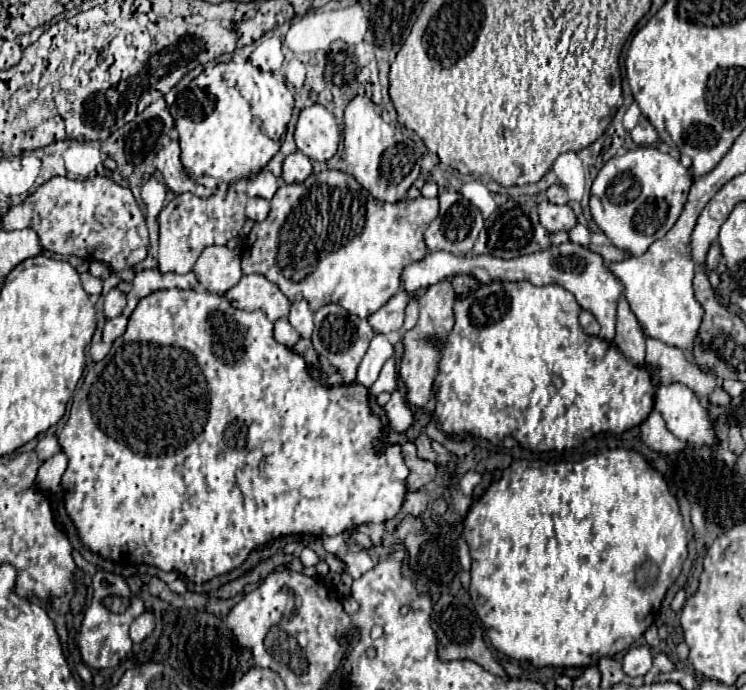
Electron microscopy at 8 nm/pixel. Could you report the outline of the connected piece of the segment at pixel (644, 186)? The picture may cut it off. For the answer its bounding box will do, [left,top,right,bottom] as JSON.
[589,147,693,255]

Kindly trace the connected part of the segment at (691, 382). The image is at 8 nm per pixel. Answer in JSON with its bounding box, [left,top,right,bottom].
[645,337,717,399]

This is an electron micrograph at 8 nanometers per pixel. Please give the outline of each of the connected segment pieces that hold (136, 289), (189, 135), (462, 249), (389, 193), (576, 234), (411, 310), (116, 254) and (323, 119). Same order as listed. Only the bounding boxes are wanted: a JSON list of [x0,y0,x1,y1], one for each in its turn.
[[123,269,197,317],[171,63,293,187],[425,189,483,255],[343,97,419,201],[569,225,589,243],[403,299,417,331],[1,177,149,271],[295,103,339,161]]

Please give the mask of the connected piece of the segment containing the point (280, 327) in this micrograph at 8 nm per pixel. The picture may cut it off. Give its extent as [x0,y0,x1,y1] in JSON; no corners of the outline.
[273,319,299,347]

